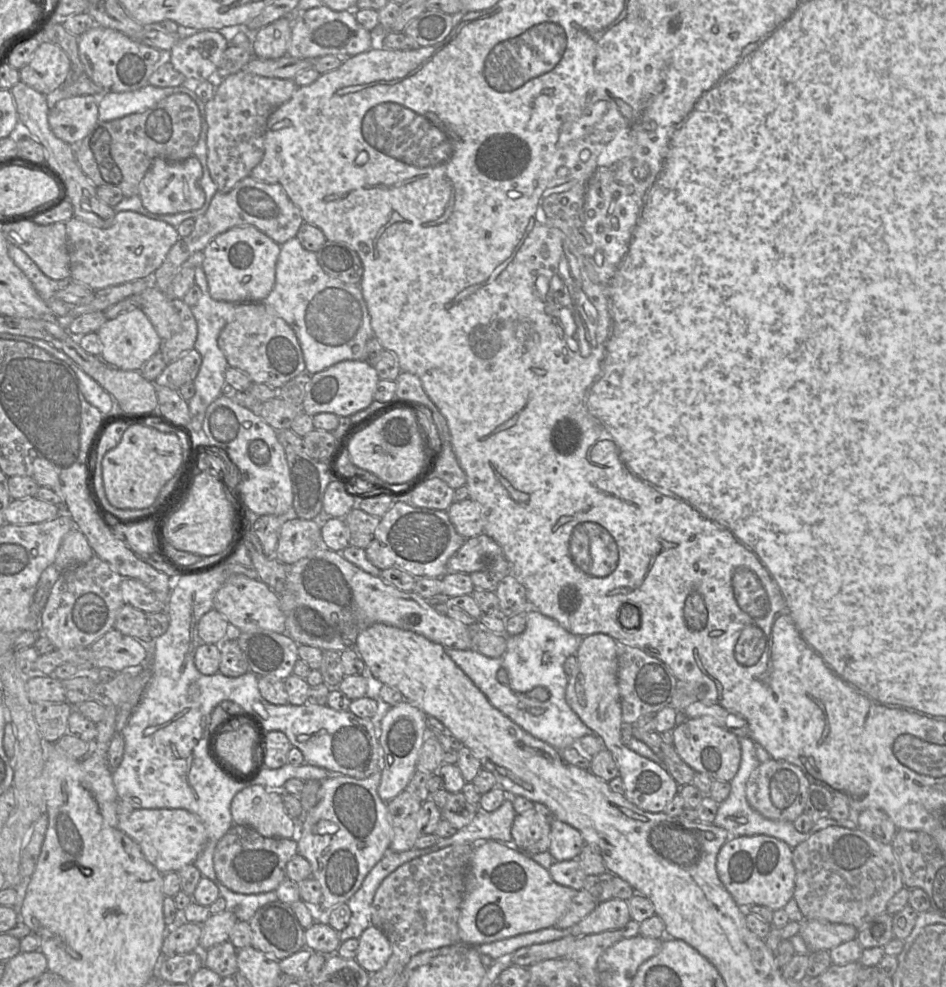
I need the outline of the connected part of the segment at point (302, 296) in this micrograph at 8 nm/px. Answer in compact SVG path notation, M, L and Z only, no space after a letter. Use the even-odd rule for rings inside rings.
M296 237L280 247L275 268L275 284L261 302L282 318L294 331L302 350L305 371L313 375L345 360L360 360L365 345L373 336L370 315L359 285L350 285L330 277L320 267L315 252L302 247Z

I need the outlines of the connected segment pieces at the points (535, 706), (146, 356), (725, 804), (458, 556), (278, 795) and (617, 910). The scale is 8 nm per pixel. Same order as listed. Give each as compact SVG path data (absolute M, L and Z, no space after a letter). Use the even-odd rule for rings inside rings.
M529 608L527 614L525 630L518 635L507 636L506 651L498 658L487 657L476 649L445 648L445 651L496 709L535 738L546 742L557 750L563 750L571 747L577 739L585 735L595 735L570 708L565 698L569 677L566 675L563 665L567 657L576 654L583 637L568 632L554 619L534 608ZM500 669L508 674L507 683L497 680L497 672Z
M141 308L133 309L118 315L114 319L106 320L96 333L102 343L100 355L102 360L121 370L139 371L144 363L160 352L161 349L162 339Z
M750 737L739 738L741 746L741 761L739 769L736 775L730 781L730 793L728 797L721 803L719 803L718 811L713 824L725 829L730 838L736 838L740 836L755 836L755 835L767 835L775 837L784 841L791 848L796 847L799 843L808 839L812 834L828 827L828 826L841 826L847 828L856 828L856 815L852 812L848 819L834 820L830 817L822 818L814 822L812 828L805 833L798 832L793 823L790 821L771 820L763 817L761 814L751 808L746 799L746 782L751 772L760 764L756 757L756 744Z
M488 535L466 539L446 565L447 574L471 574L477 571L503 576L509 572L509 563L502 548Z
M261 785L242 789L230 806L234 825L251 827L264 837L296 839L299 820L287 813L282 793L282 790L267 790Z
M611 898L600 902L590 914L569 928L569 934L581 937L604 931L620 930L630 919L627 901Z

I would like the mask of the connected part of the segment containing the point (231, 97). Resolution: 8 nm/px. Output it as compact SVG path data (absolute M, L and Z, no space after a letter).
M246 69L218 81L213 97L205 103L205 115L208 126L207 166L219 192L231 191L260 163L268 119L292 97L296 88L293 79L263 77Z

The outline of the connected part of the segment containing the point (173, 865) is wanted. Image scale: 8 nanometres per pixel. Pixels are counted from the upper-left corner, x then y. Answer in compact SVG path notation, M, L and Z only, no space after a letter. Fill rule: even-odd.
M134 809L126 819L119 820L119 828L139 845L145 858L161 874L178 872L182 867L193 864L207 841L206 829L201 820L185 809Z

